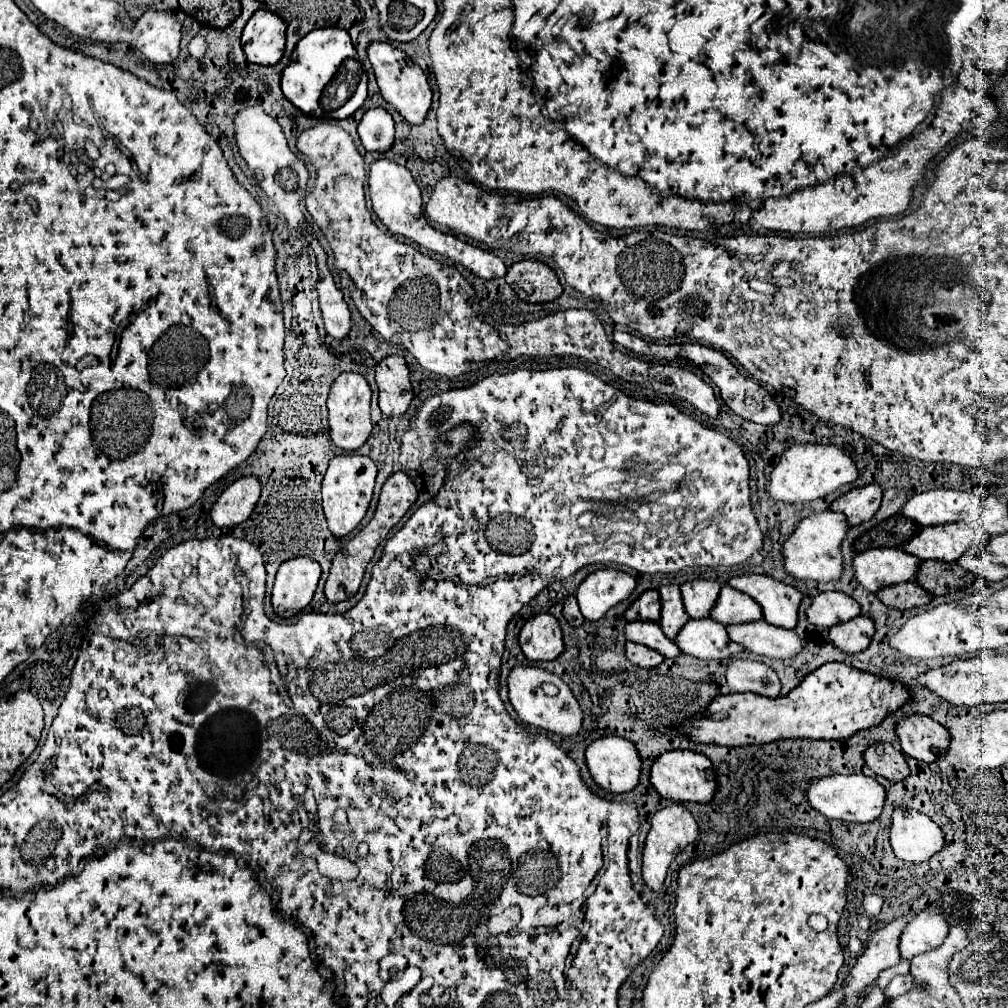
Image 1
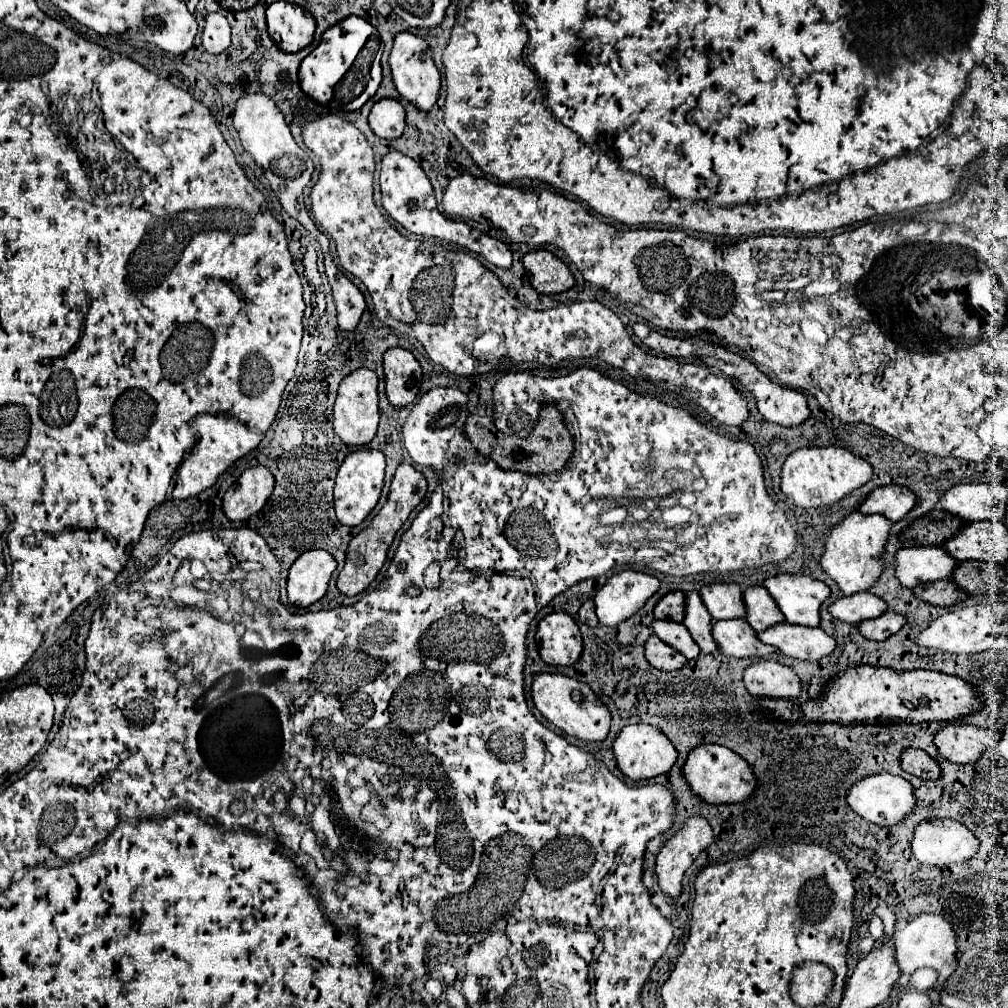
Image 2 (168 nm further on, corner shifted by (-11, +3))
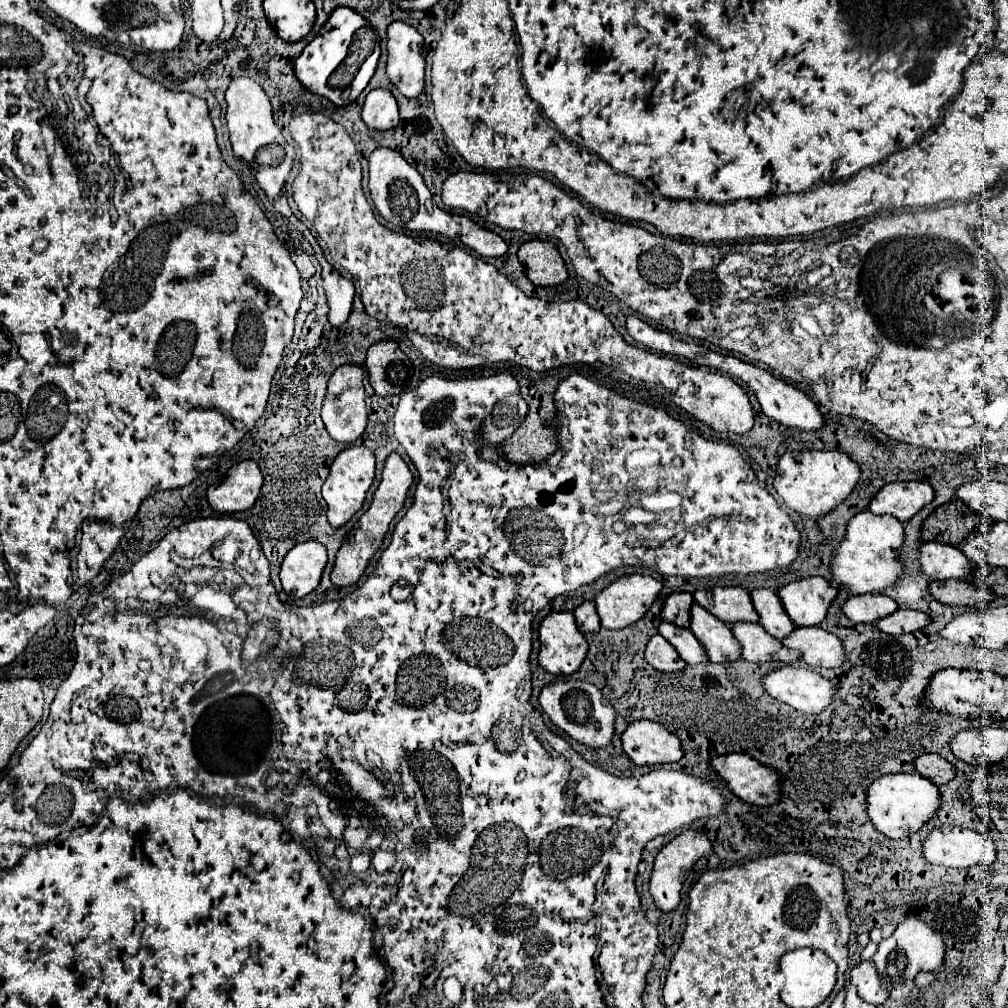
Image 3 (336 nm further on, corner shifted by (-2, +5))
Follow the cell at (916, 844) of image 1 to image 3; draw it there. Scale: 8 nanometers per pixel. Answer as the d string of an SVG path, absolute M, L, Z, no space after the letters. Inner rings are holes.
M943 825L923 841L923 855L929 863L969 869L975 865L991 865L997 859L993 839L965 827Z

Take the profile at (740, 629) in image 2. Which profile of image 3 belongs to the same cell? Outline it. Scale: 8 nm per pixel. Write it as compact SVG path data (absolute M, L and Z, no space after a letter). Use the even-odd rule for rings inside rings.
M735 623L731 627L733 635L741 643L743 659L753 663L767 663L767 661L779 661L779 663L797 663L801 659L799 651L787 649L781 641L767 635L759 623Z

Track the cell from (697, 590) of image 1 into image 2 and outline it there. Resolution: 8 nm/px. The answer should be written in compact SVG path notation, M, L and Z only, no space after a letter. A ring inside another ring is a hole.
M710 583L700 589L702 603L712 619L736 619L744 617L742 591L736 583Z

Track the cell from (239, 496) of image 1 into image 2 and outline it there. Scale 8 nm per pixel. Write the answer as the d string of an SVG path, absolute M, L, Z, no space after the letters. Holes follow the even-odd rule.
M266 467L246 469L226 491L222 509L230 521L244 521L256 515L274 491L274 477Z

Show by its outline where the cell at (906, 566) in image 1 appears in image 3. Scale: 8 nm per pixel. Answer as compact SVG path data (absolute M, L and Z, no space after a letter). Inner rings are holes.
M923 543L919 563L923 573L931 579L971 579L973 563L959 547L947 543Z

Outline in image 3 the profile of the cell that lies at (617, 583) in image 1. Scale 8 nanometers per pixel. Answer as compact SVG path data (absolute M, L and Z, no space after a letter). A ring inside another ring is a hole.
M639 573L613 581L595 597L601 625L623 629L637 623L651 609L661 587L657 579Z

